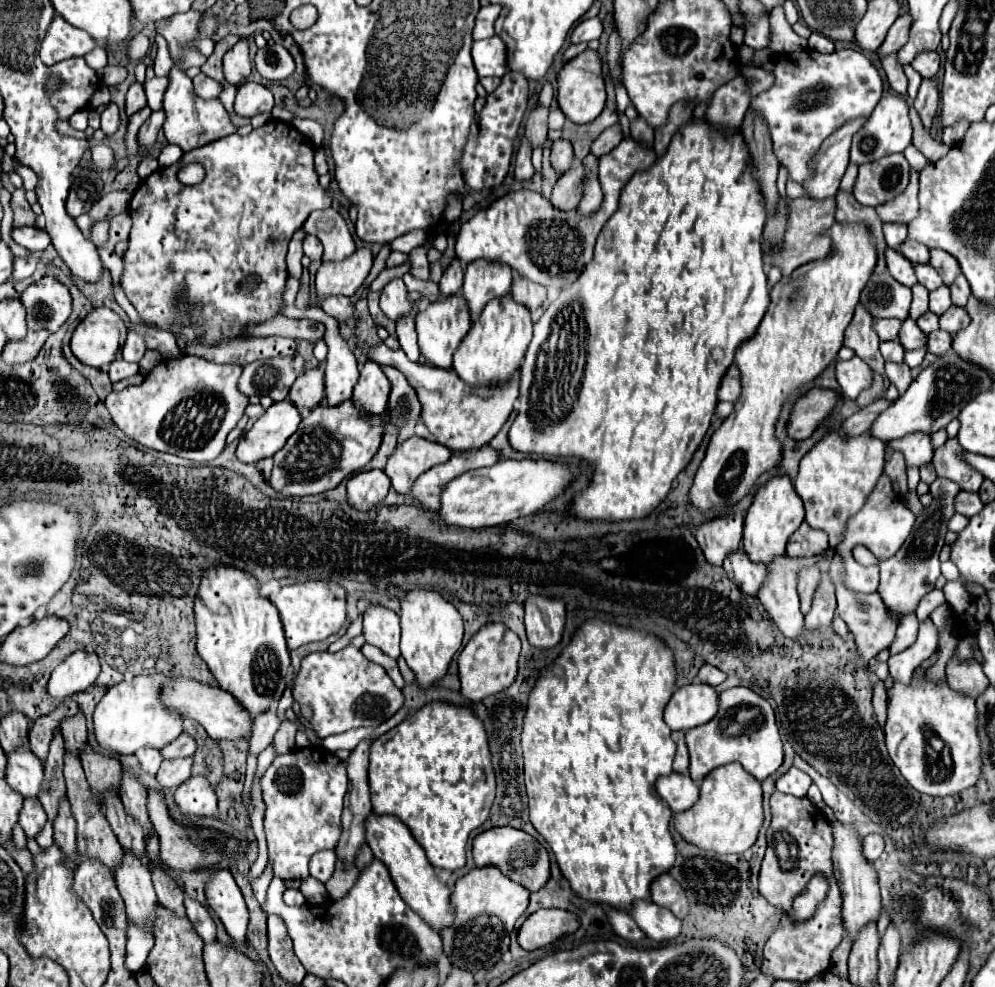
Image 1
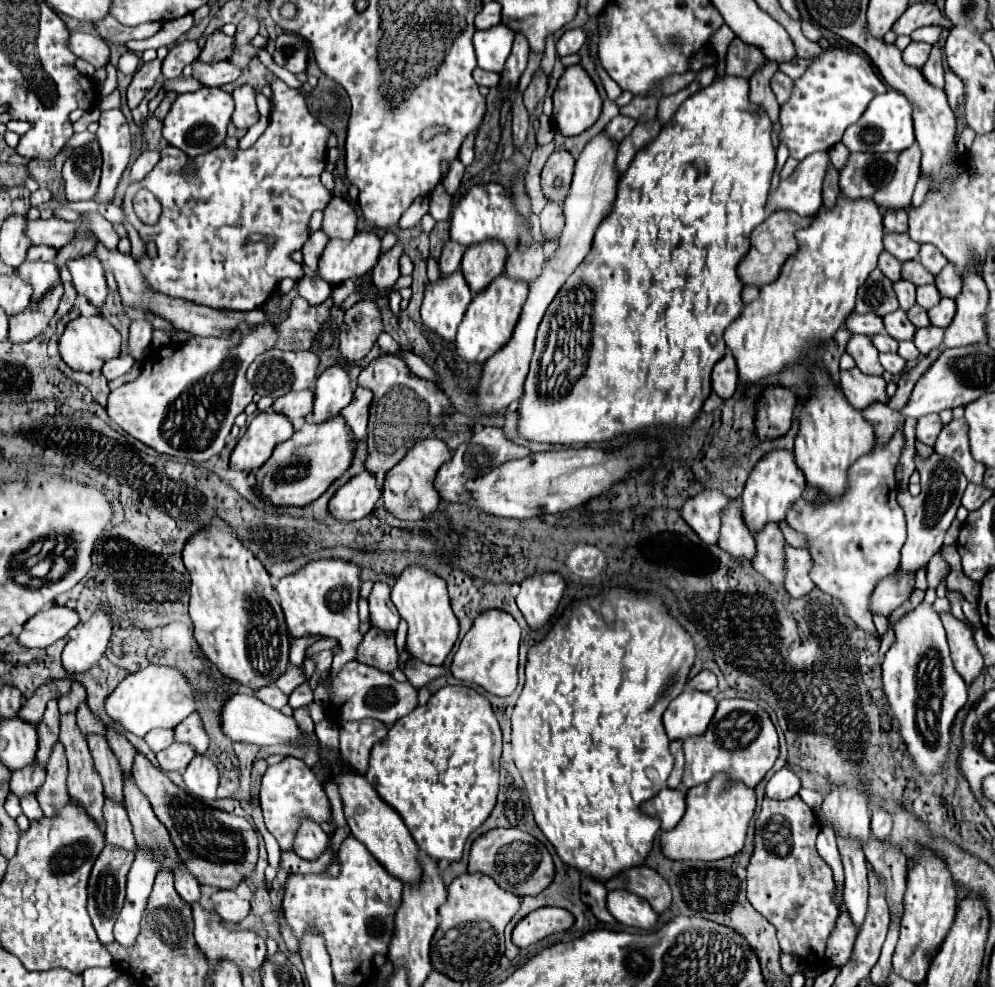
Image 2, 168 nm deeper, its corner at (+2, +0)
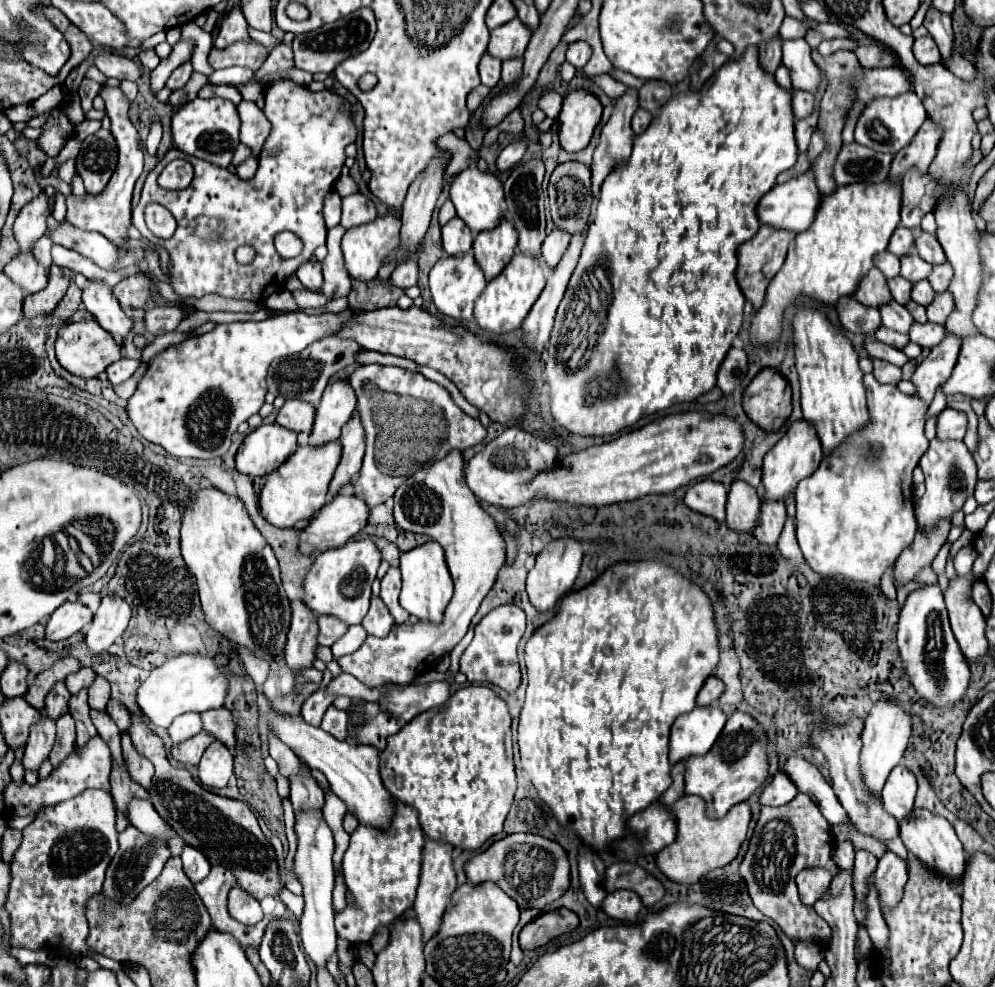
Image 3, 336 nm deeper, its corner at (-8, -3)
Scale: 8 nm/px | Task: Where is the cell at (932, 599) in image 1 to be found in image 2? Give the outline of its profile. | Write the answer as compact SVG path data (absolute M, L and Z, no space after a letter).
M937 551L937 555L927 565L927 581L929 581L929 587L937 587L937 583L941 583L941 579L945 579L947 573L949 573L949 565L941 557L941 551Z

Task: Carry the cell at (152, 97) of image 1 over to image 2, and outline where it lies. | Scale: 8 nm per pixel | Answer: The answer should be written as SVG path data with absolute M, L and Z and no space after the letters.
M177 77L171 81L165 81L165 91L177 91L177 93L187 93L187 91L197 91L203 85L195 77Z

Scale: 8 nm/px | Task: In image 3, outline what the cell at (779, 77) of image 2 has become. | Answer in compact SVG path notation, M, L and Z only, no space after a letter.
M793 90L791 106L793 106L795 118L809 116L811 110L813 110L813 94L811 92L805 92L805 90Z

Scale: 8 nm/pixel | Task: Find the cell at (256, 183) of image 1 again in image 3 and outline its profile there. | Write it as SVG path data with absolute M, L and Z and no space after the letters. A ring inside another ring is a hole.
M281 80L265 90L263 112L273 128L259 154L259 168L251 180L241 180L235 172L187 156L177 148L171 148L145 180L141 200L133 210L133 226L141 236L149 238L151 244L169 252L169 284L177 296L203 298L207 294L219 294L223 298L263 304L271 294L285 288L285 282L297 268L311 260L315 248L325 244L325 196L341 174L345 146L357 138L355 124L349 116L349 104L331 90L311 92L291 80ZM175 158L191 162L195 178L183 190L163 190L157 184L157 176ZM149 202L163 204L175 216L177 230L169 240L153 236L145 226L143 208ZM283 230L295 232L303 240L305 248L297 258L285 260L277 254L273 238ZM241 244L251 244L257 250L255 260L247 266L235 260L235 250Z

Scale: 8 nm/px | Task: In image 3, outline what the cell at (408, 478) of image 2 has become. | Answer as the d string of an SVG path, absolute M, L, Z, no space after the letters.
M451 450L447 458L435 460L409 476L393 496L397 526L409 532L427 534L443 546L455 594L445 610L445 620L439 626L431 626L431 622L393 626L387 638L367 636L359 650L337 660L343 672L353 674L369 688L377 688L387 682L409 684L415 676L433 670L437 658L443 652L451 652L451 648L467 634L471 618L477 614L481 600L495 584L497 572L503 566L505 542L491 516L479 506L479 500L471 490L467 490L463 468L465 462L461 452Z

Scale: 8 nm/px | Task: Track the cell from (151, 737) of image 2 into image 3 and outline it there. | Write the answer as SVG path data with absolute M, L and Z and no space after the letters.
M183 714L179 716L171 726L169 726L169 738L173 744L185 742L189 738L193 738L195 734L201 732L201 722L199 722L199 714Z

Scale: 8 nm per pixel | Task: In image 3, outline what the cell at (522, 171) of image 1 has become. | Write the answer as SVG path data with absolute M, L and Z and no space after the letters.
M513 58L503 62L503 72L501 72L501 80L507 86L513 86L515 80L519 80L523 76L523 60L521 58Z

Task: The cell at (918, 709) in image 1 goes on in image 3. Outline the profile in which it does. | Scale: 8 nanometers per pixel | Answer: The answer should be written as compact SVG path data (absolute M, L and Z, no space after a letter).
M923 586L921 590L909 594L899 614L897 646L909 684L921 700L927 700L931 706L941 710L951 710L965 698L971 682L971 670L951 632L939 586Z

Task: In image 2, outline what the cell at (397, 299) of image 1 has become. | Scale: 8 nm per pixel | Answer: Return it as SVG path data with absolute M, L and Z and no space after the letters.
M397 241L387 253L383 253L377 261L377 265L371 269L373 283L381 289L381 295L387 295L389 287L395 285L399 279L399 257L403 255L403 245Z

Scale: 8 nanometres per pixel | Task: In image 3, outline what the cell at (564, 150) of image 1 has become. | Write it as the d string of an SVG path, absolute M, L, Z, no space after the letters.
M575 160L559 164L551 174L547 190L551 200L551 216L559 228L569 234L577 234L589 224L593 198L591 174L585 164Z

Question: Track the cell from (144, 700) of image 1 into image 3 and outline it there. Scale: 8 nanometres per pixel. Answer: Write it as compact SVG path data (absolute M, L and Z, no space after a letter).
M175 656L167 660L163 666L151 670L149 678L137 690L137 704L149 724L159 728L169 728L171 722L187 712L207 712L223 706L223 698L227 694L227 680L207 656Z

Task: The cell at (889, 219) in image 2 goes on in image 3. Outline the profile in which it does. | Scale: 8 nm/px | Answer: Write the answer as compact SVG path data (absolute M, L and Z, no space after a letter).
M907 174L901 182L901 226L903 228L919 228L923 214L931 212L931 180L927 176L919 178L919 174Z

